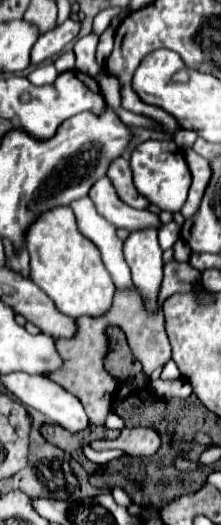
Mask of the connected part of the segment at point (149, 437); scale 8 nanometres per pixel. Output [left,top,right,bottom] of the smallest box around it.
[91,427,161,453]

